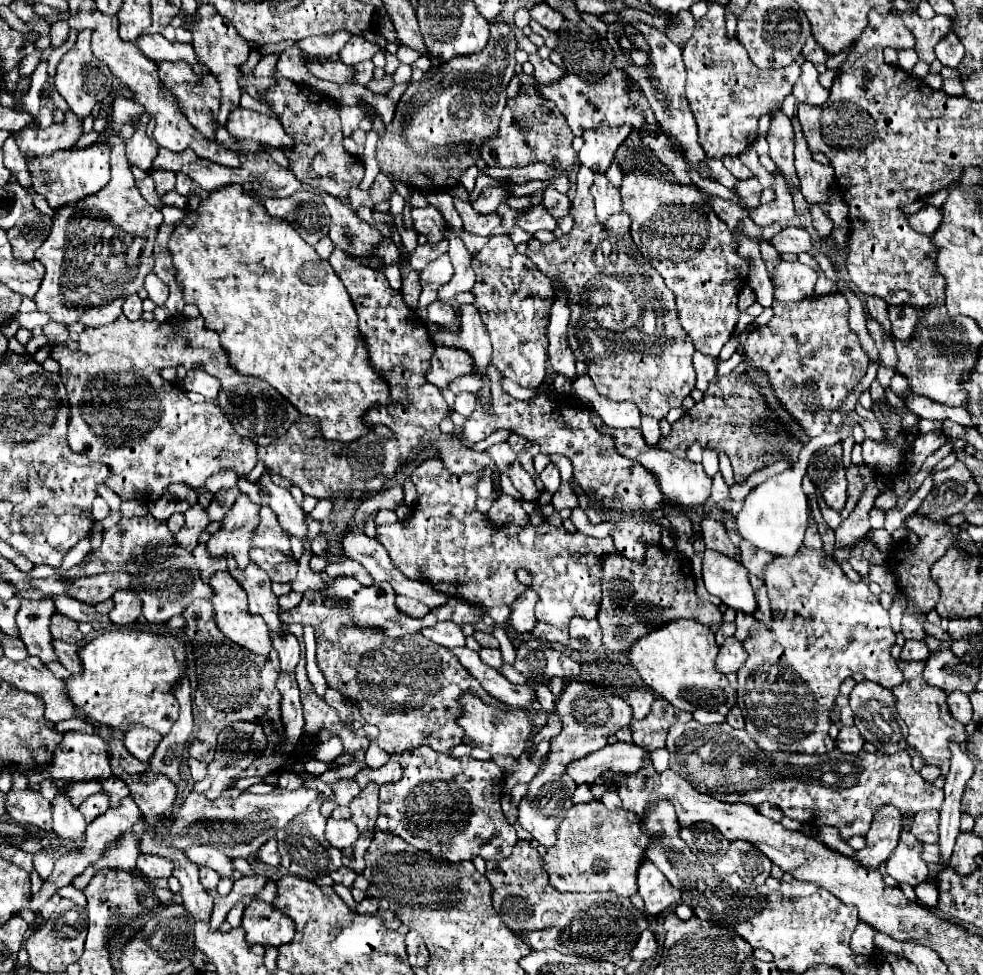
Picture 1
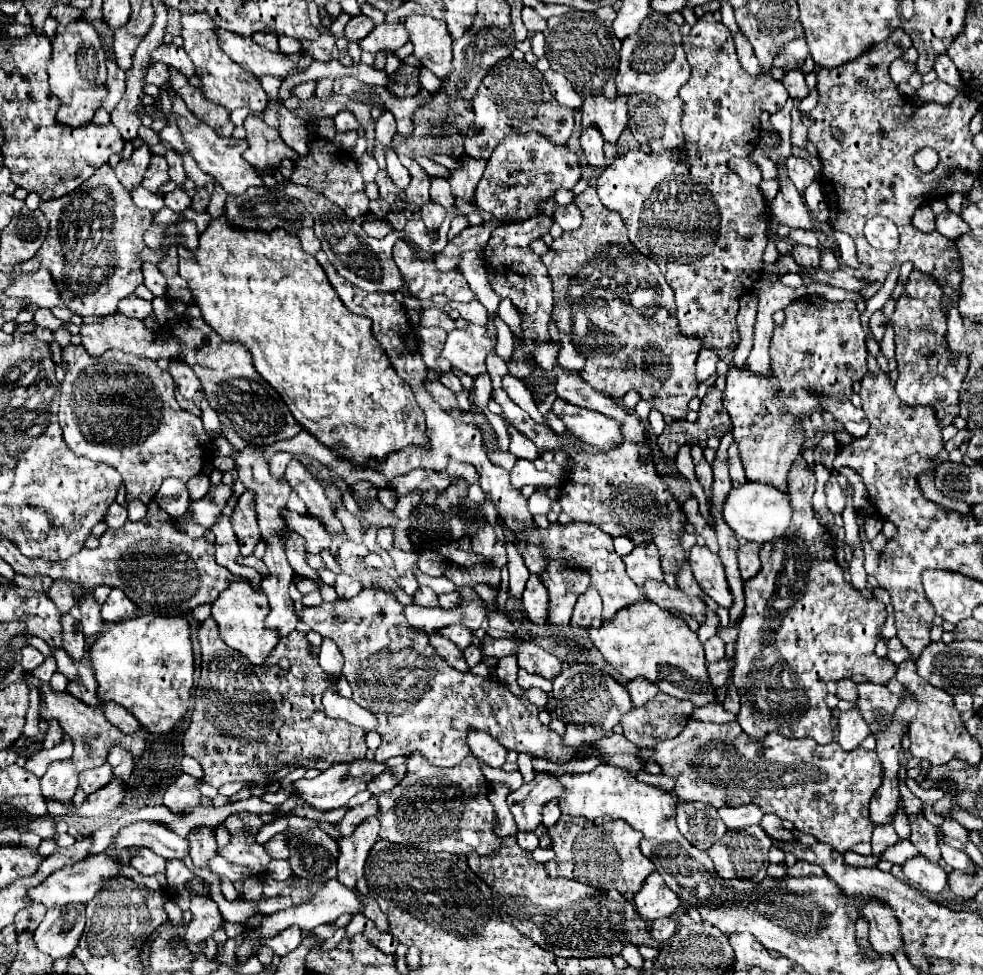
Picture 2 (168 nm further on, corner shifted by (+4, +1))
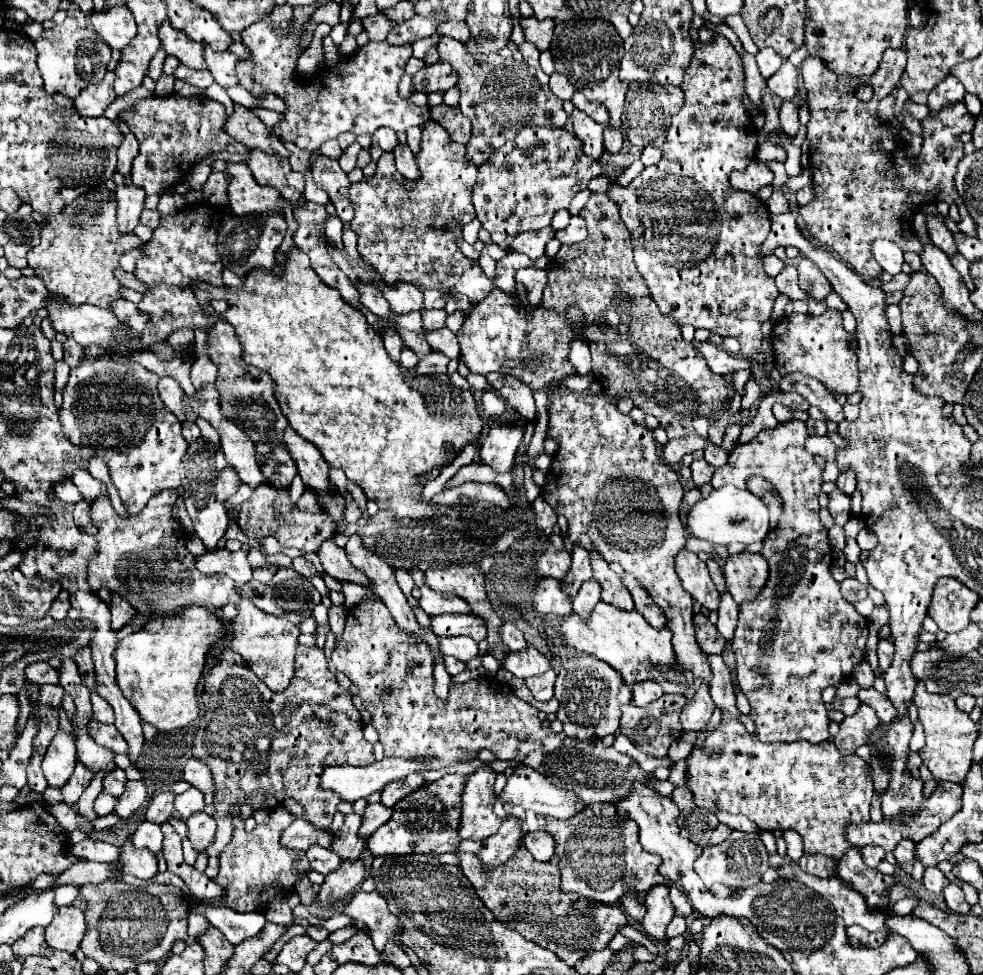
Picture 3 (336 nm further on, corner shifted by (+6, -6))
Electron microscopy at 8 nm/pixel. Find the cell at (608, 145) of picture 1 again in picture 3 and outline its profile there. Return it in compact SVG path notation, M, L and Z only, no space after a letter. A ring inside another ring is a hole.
M578 19L576 23L558 23L552 37L550 53L554 57L556 71L566 75L568 81L578 87L588 101L602 103L608 113L610 121L608 125L612 129L620 129L622 121L622 107L624 97L628 91L628 83L620 81L618 69L620 69L620 55L622 55L622 39L616 33L616 29L606 19Z

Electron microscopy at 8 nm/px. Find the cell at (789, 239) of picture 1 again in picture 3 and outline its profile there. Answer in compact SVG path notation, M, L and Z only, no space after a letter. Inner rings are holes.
M806 257L798 263L798 275L800 275L800 289L812 295L814 299L824 299L832 291L828 279L824 279L824 273Z

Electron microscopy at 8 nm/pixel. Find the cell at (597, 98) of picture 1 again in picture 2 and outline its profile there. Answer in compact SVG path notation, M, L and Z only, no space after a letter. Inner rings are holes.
M652 12L642 20L642 26L638 32L628 36L624 42L624 60L620 60L616 84L622 94L630 92L654 92L656 96L662 96L662 100L670 100L678 96L678 90L682 84L690 78L690 66L682 48L682 32L680 26L670 22L668 16L660 12Z

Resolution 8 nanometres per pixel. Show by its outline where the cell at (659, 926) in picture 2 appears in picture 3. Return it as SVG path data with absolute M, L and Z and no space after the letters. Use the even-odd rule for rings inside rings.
M674 917L674 919L670 921L668 929L666 929L666 937L672 939L672 937L678 937L678 935L684 935L686 929L688 929L688 927L686 927L686 919L684 919L684 917Z

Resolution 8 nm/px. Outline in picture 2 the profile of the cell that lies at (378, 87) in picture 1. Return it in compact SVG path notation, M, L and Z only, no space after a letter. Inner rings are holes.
M402 64L400 70L390 76L390 84L388 88L392 90L394 96L398 98L408 98L408 96L414 96L422 84L420 84L420 70L418 66L408 66L408 64Z

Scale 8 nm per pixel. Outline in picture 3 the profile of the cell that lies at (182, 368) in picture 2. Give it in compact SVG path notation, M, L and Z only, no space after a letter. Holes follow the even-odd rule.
M164 377L158 383L158 391L160 397L164 401L164 405L182 421L186 423L186 413L184 413L184 389L178 385L178 381L174 377Z

